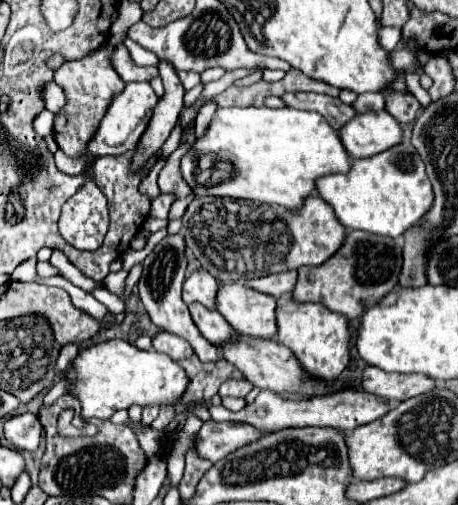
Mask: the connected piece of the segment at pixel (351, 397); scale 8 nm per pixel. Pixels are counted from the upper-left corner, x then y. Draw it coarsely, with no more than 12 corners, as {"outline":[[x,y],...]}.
{"outline":[[357,388],[305,400],[263,390],[239,412],[207,404],[213,420],[261,430],[369,424],[391,404]]}

